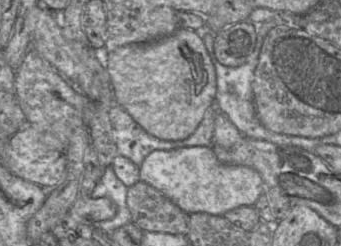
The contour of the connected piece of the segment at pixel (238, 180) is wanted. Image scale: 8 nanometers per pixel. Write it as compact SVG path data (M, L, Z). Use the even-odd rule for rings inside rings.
M211 146L153 151L139 165L139 178L160 191L187 214L223 216L233 208L253 206L264 187L257 171L242 165L221 163Z

